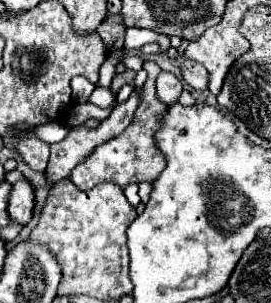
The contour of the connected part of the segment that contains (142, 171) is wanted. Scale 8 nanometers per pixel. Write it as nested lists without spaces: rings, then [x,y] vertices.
[[[146,61],[143,68],[147,70],[147,82],[145,82],[145,90],[143,90],[143,98],[141,98],[141,106],[137,108],[135,120],[129,124],[129,128],[125,128],[123,134],[99,144],[81,164],[75,166],[75,170],[71,172],[71,180],[77,188],[81,190],[91,190],[95,184],[101,182],[113,182],[119,184],[121,188],[129,186],[129,184],[139,184],[139,182],[153,182],[167,166],[167,160],[163,158],[161,150],[151,150],[151,146],[155,146],[155,132],[161,128],[161,118],[167,112],[167,106],[161,104],[155,96],[155,78],[159,74],[159,66],[153,61]]]

